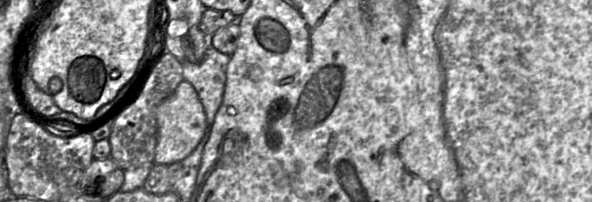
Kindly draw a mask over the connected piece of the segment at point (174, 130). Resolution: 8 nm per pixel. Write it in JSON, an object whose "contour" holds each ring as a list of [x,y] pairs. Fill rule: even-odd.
{"contour":[[[183,80],[156,110],[157,145],[154,162],[170,165],[189,156],[206,133],[207,121],[203,105],[195,88]]]}

